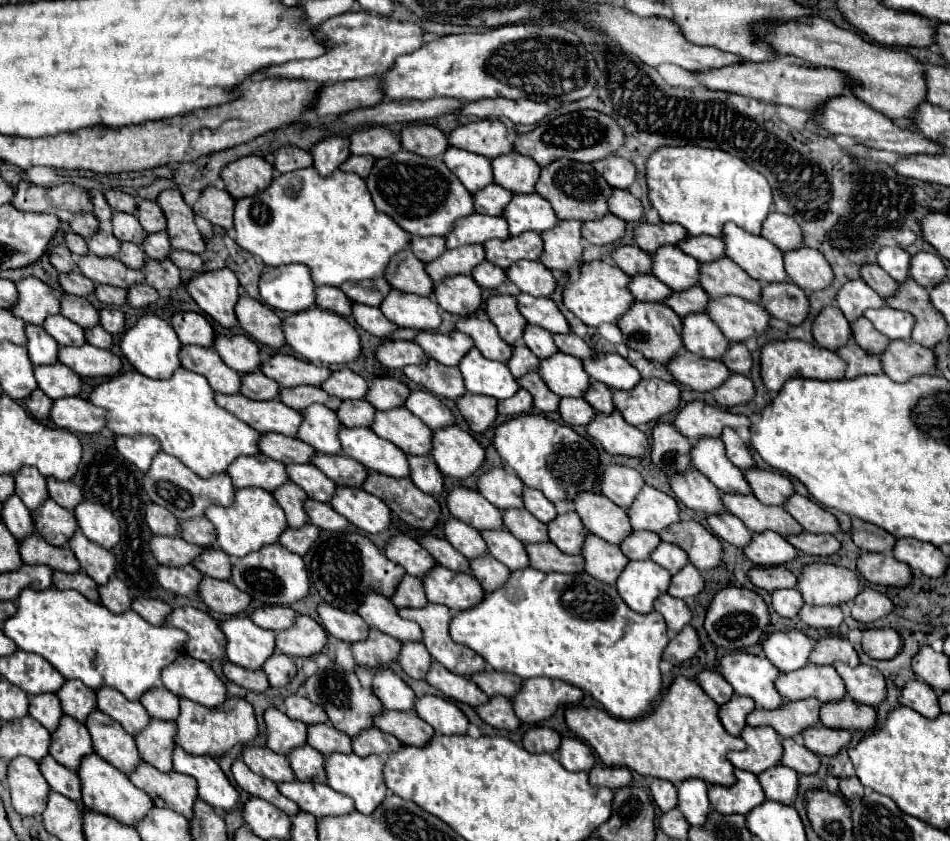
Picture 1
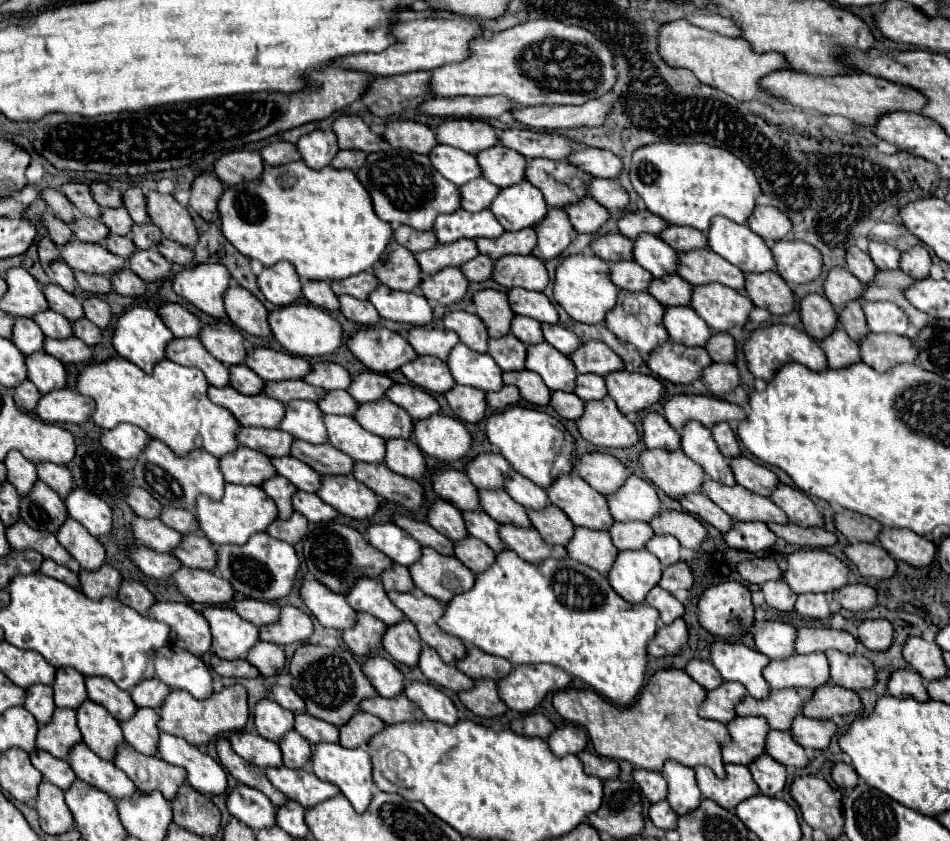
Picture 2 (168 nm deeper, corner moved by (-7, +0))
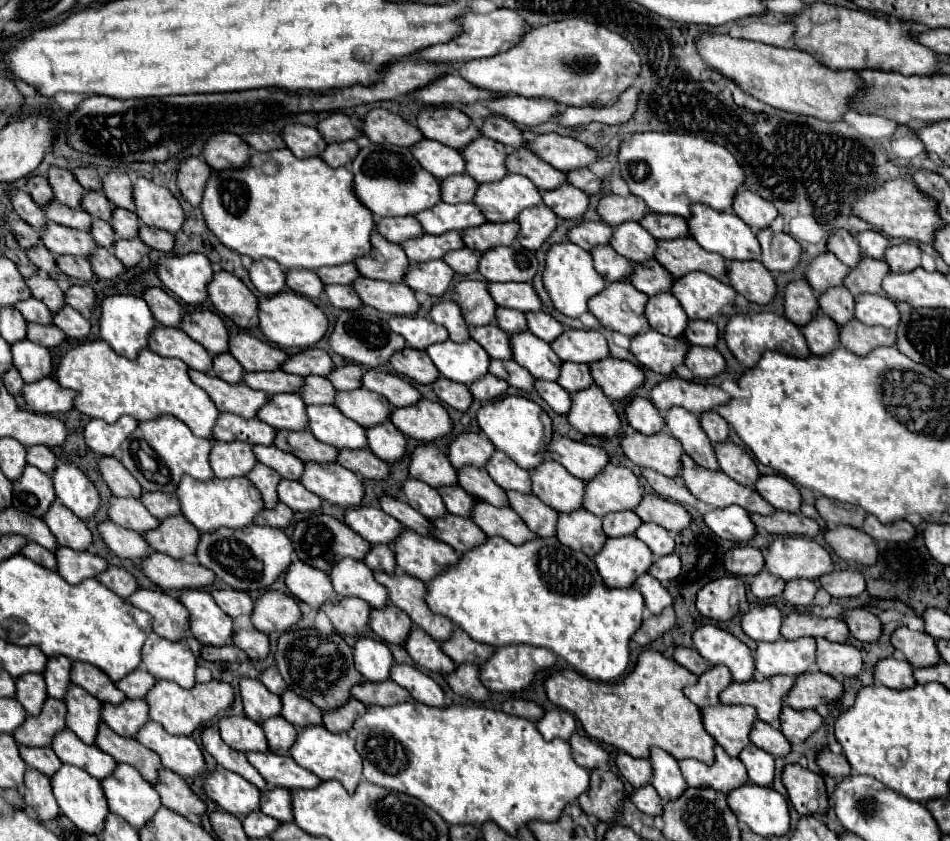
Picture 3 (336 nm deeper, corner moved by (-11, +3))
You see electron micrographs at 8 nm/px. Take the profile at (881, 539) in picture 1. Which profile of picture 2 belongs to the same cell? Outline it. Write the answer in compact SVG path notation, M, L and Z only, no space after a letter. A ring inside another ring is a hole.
M838 510L834 514L834 526L848 538L848 542L876 542L882 528L876 520L852 510Z

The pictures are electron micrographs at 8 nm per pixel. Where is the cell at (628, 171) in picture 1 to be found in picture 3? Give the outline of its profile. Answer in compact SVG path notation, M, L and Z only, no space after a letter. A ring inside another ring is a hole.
M538 135L536 139L530 139L528 149L534 151L538 157L544 157L546 163L560 171L572 171L590 167L598 161L598 153L590 149L590 145L584 145L572 137L560 137L560 135Z

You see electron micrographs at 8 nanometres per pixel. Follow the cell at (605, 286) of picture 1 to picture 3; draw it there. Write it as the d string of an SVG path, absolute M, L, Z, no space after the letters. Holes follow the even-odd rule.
M558 243L550 247L546 255L546 269L542 277L544 277L544 287L550 293L554 307L568 317L580 317L582 313L586 313L588 301L594 295L602 293L606 287L606 281L596 273L592 265L592 255L574 243Z

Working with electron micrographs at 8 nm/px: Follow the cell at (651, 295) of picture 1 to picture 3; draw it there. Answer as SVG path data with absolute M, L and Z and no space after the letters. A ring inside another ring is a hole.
M610 245L596 247L590 251L594 257L596 271L608 281L628 281L628 273L632 273L632 263L624 257L620 257Z

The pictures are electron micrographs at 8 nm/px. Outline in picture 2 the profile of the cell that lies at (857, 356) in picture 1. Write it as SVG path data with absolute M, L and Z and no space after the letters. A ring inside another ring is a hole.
M834 328L832 336L822 338L818 346L828 358L828 368L844 368L860 362L860 350L856 348L856 342L852 342L852 338L842 328Z

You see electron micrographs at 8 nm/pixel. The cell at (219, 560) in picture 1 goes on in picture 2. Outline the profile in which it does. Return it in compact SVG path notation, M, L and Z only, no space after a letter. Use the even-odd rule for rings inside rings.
M184 534L178 548L172 550L172 556L180 560L180 564L188 568L200 570L214 570L216 566L216 550L212 548L210 540L204 540L202 534Z

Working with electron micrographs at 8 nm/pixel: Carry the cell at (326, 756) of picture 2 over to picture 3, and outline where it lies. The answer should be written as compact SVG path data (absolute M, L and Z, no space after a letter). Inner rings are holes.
M310 725L310 727L304 727L298 733L298 739L296 739L296 743L294 743L294 747L292 747L290 753L292 753L292 759L300 767L316 773L324 781L328 781L328 779L340 781L346 787L348 793L354 793L356 785L362 779L360 753L356 753L356 741L352 741L350 733L330 733L324 727Z

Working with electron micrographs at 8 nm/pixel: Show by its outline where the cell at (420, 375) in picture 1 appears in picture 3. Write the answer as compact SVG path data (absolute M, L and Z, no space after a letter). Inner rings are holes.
M406 347L404 351L392 355L390 365L394 367L396 373L406 375L408 379L422 385L432 385L436 379L440 379L440 371L432 365L432 359L428 357L428 353L412 347Z

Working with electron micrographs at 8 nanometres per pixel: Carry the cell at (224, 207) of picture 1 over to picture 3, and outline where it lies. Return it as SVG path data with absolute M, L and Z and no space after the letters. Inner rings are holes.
M188 157L178 171L178 187L182 191L182 197L192 205L200 207L202 195L204 195L204 185L208 183L208 175L212 173L210 165L204 163L198 157Z

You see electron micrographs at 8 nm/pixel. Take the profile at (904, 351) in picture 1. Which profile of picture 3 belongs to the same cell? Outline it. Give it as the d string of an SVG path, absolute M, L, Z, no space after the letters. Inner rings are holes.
M852 319L848 325L840 327L840 341L848 351L856 355L868 355L872 349L896 345L896 335L884 327L868 327Z

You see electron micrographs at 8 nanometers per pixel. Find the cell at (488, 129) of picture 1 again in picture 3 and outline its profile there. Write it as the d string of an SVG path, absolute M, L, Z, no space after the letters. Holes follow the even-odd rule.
M454 107L422 111L416 119L416 125L426 139L440 141L454 149L464 149L472 143L472 139L478 139L482 135L476 125L468 123L468 115Z

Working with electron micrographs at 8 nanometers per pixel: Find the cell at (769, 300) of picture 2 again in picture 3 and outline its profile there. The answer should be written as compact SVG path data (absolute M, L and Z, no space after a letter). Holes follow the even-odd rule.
M730 261L728 277L730 285L752 303L768 305L776 297L774 277L760 261Z

